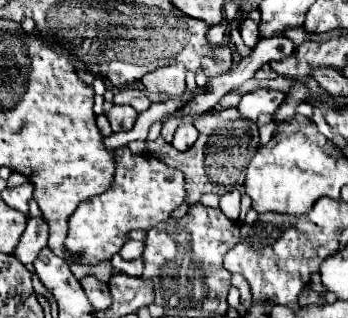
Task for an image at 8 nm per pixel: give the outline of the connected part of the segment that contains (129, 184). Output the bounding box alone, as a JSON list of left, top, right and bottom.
[65,146,185,264]

